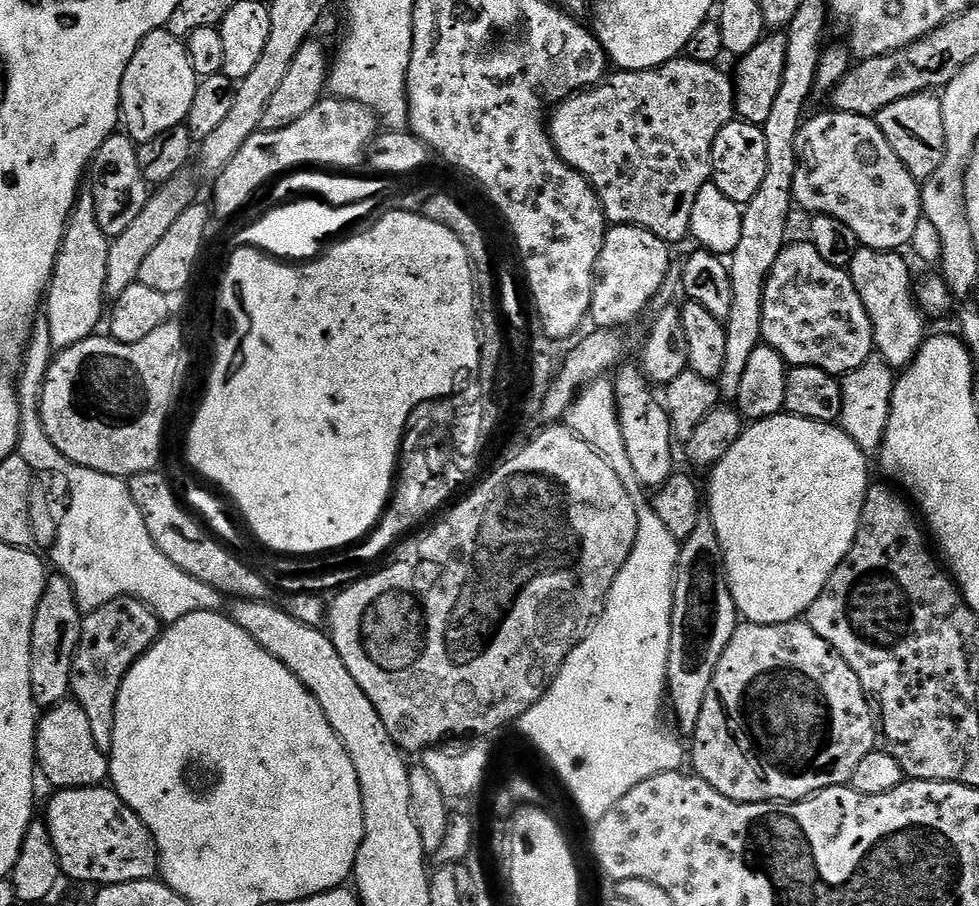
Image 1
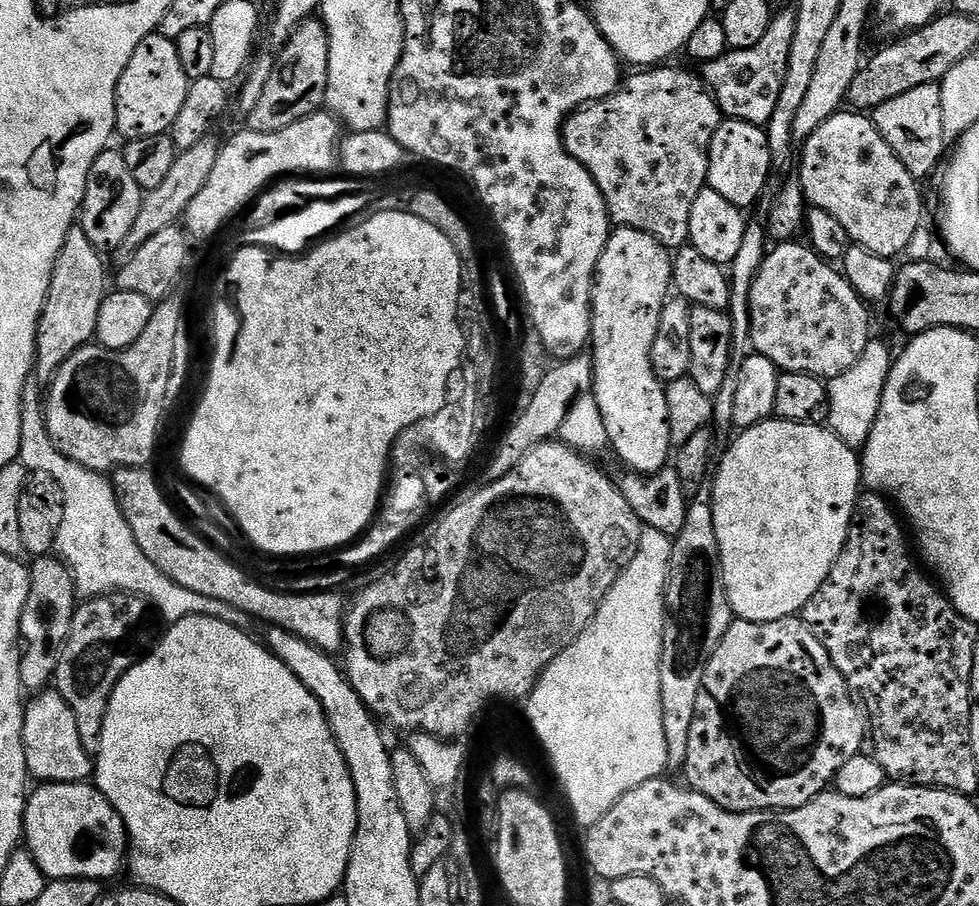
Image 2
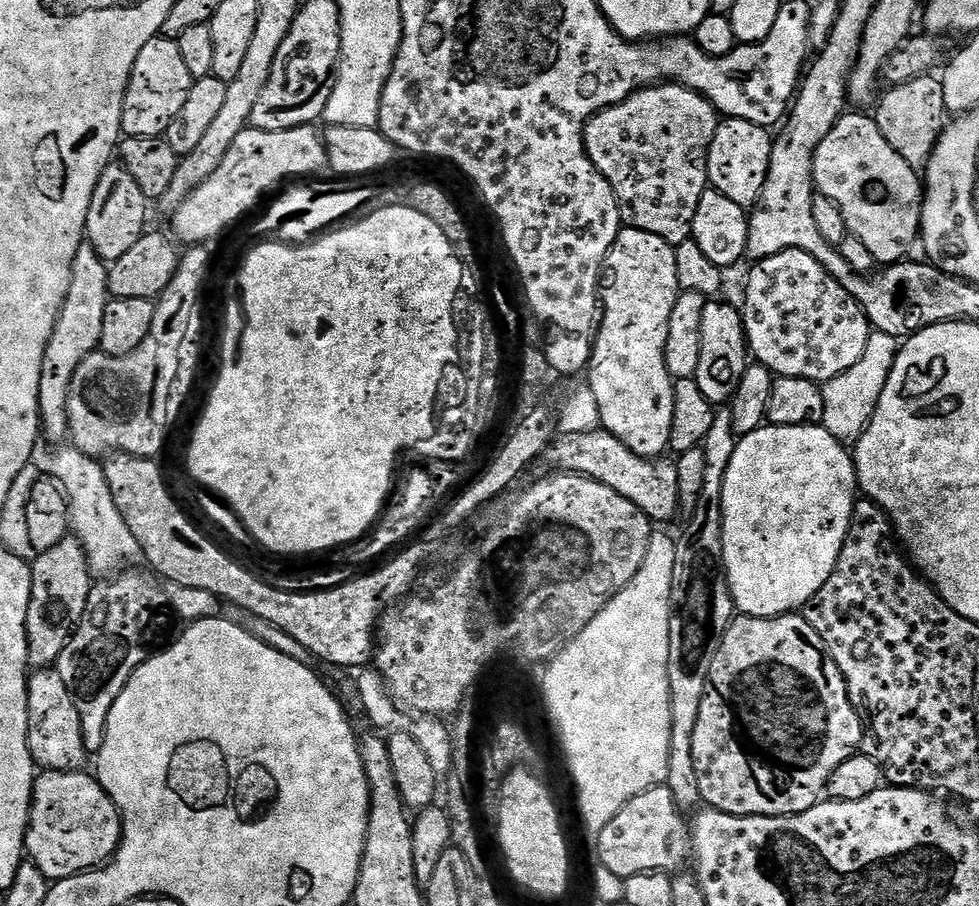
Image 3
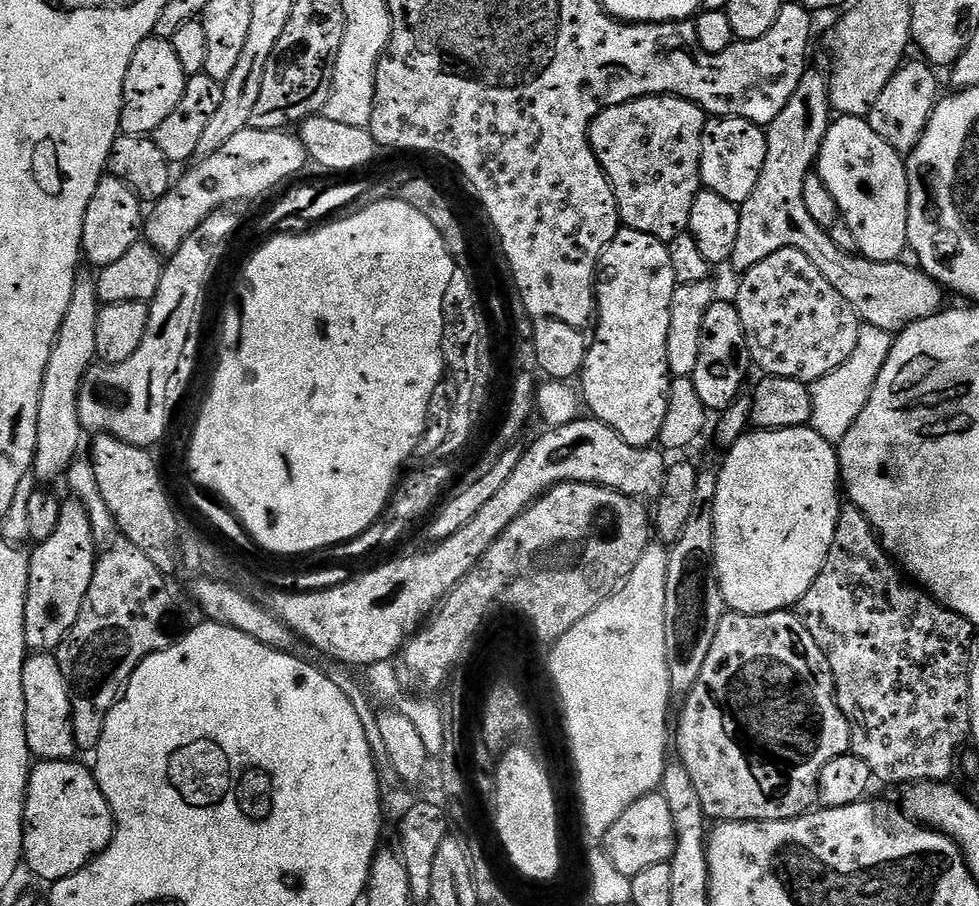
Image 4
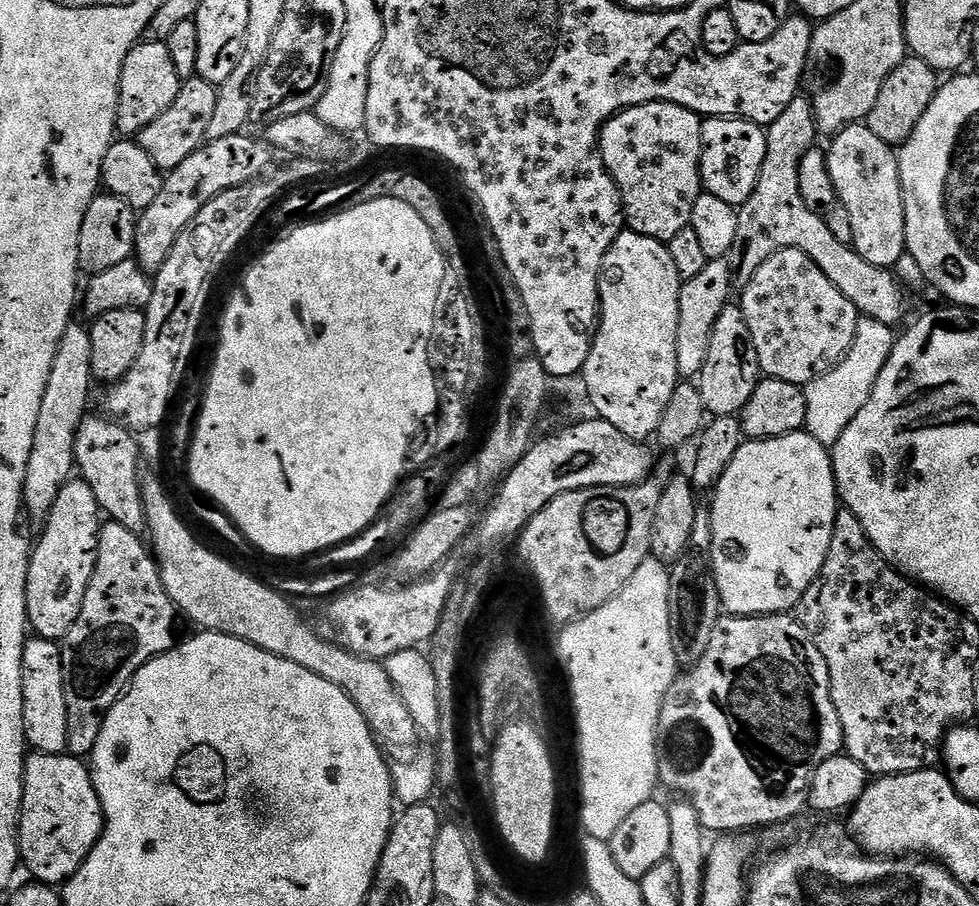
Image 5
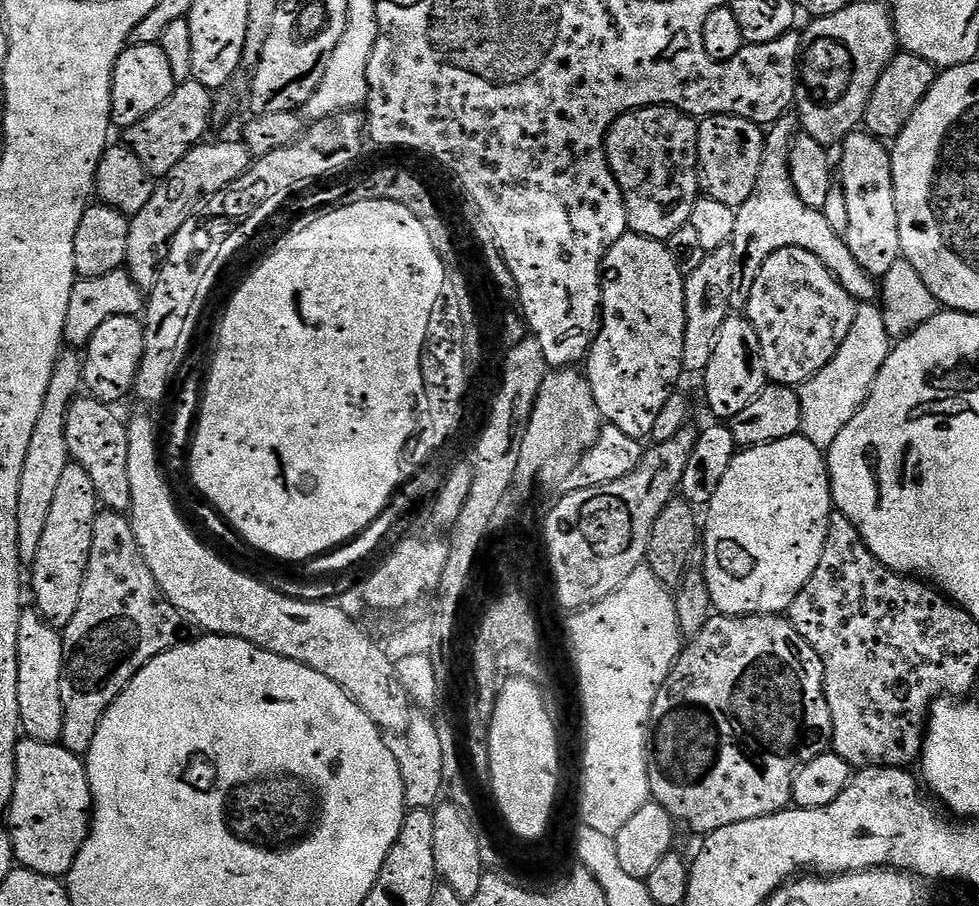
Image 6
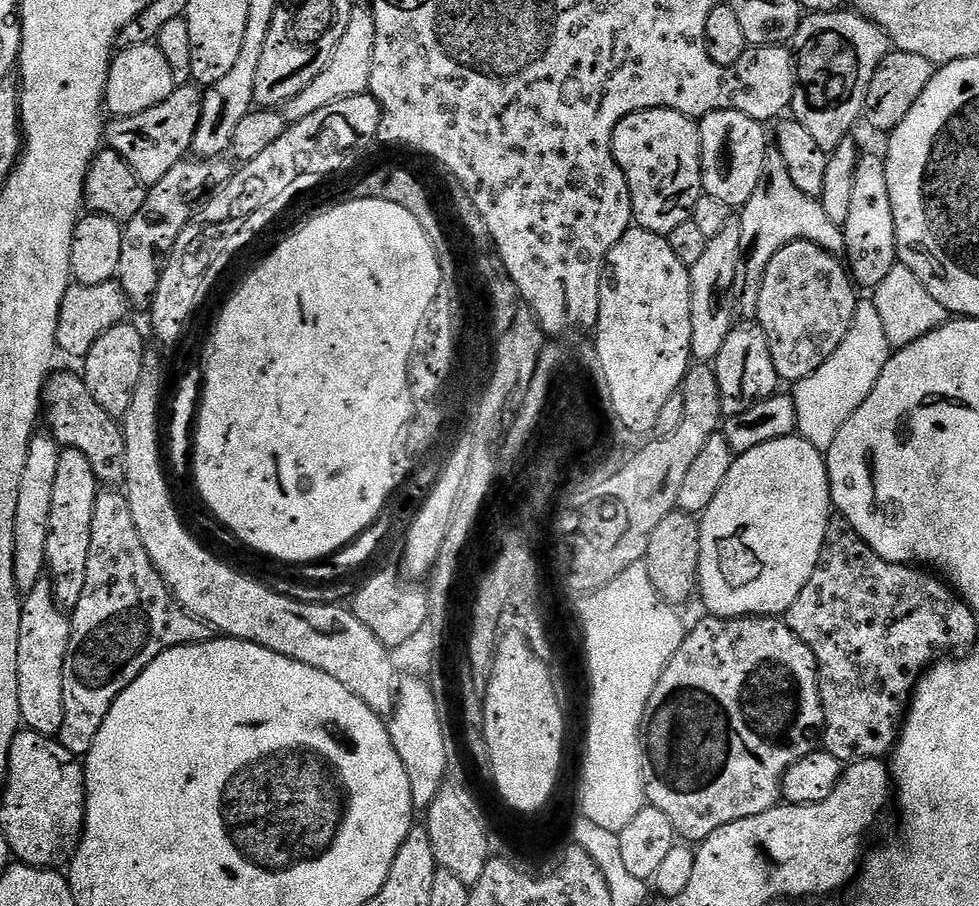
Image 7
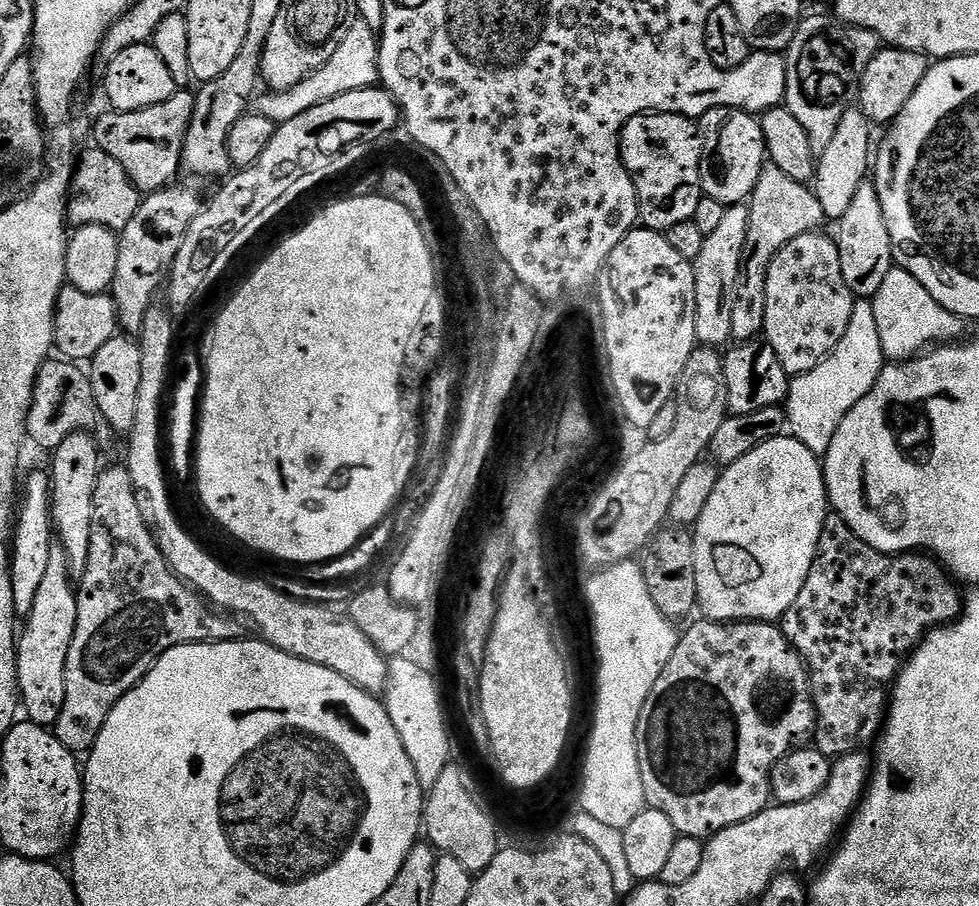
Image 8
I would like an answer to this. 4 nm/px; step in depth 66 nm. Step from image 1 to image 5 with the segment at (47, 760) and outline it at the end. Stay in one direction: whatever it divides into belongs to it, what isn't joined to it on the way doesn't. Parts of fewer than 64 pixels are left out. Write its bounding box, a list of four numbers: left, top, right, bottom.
[22,635,67,755]

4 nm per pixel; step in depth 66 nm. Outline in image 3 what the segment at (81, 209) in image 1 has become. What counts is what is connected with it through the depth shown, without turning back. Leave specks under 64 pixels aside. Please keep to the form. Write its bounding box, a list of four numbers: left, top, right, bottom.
[38,246,109,446]

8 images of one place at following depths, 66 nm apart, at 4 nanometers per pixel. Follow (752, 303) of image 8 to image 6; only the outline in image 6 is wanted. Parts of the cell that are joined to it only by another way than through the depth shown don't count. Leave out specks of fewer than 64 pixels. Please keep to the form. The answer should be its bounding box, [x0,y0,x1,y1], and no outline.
[730,114,878,310]

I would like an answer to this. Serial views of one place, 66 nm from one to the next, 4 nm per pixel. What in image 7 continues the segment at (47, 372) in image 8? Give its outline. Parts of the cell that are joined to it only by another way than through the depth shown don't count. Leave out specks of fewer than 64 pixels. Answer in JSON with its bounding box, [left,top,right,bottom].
[42,371,126,485]

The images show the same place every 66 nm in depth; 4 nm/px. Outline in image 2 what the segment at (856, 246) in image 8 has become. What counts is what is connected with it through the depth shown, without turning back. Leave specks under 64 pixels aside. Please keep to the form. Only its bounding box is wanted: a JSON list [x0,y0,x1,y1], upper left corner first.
[798,110,924,258]

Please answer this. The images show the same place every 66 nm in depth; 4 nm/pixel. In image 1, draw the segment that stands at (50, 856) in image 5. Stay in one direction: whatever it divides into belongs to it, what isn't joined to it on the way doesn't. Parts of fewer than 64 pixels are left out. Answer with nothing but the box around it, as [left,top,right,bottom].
[46,787,157,886]

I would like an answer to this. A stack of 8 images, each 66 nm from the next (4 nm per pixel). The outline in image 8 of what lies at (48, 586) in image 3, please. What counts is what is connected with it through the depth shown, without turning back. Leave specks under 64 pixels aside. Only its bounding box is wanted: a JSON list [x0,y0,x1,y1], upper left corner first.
[52,431,102,574]

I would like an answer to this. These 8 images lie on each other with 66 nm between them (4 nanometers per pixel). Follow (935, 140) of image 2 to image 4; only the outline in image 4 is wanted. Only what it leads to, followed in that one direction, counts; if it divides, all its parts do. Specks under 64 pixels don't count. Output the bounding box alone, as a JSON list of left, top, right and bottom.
[866,62,941,154]

